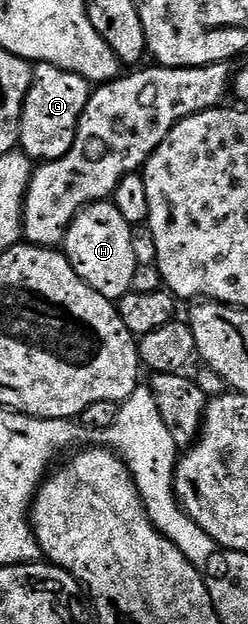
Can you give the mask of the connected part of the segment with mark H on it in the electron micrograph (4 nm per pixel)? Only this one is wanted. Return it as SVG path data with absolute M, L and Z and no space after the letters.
M112 200L95 202L79 210L64 231L62 252L70 260L74 272L78 272L83 282L98 292L98 296L119 300L132 291L138 257L132 226L114 203Z

